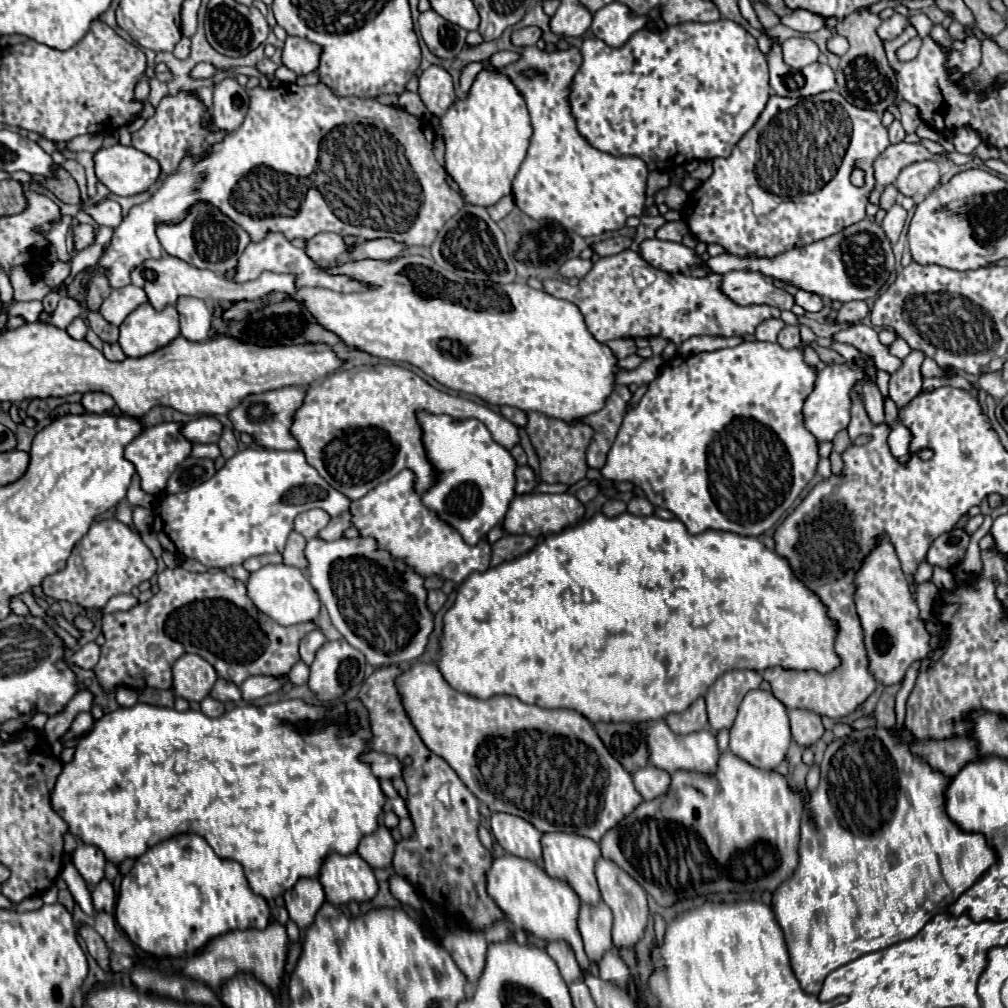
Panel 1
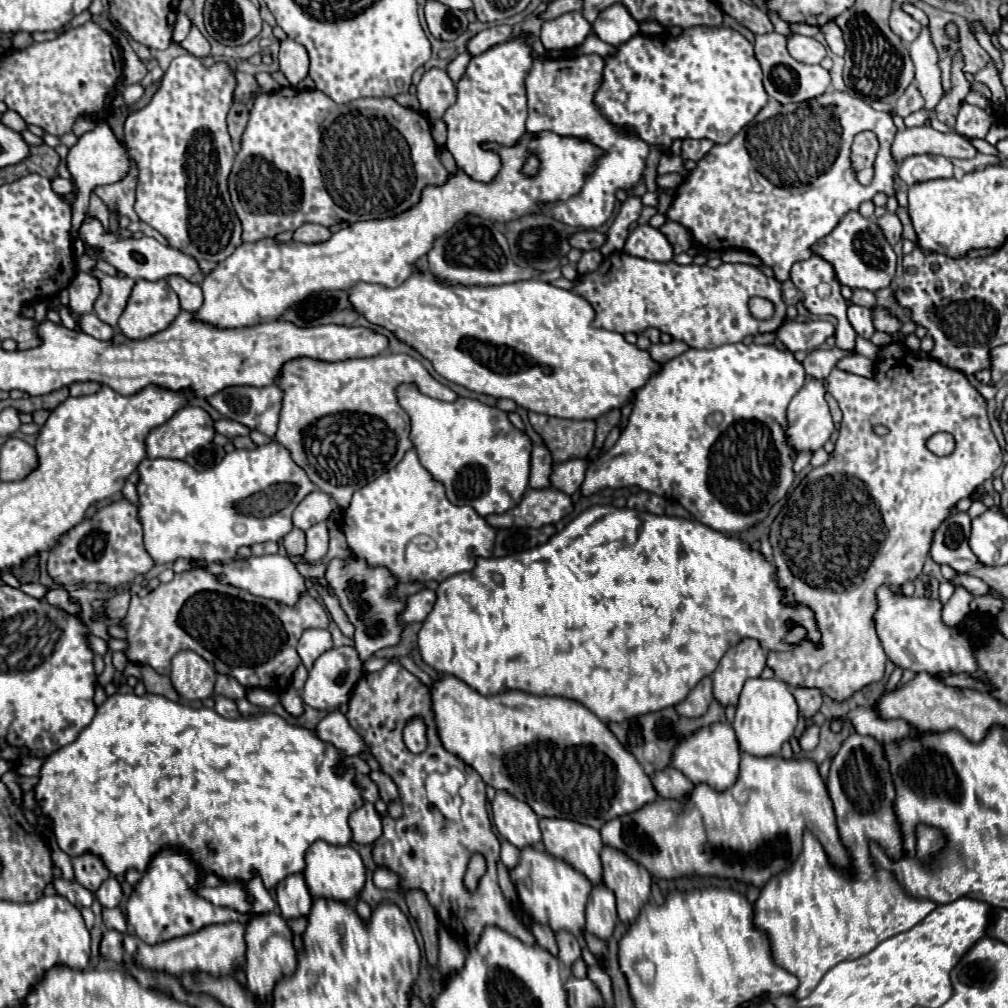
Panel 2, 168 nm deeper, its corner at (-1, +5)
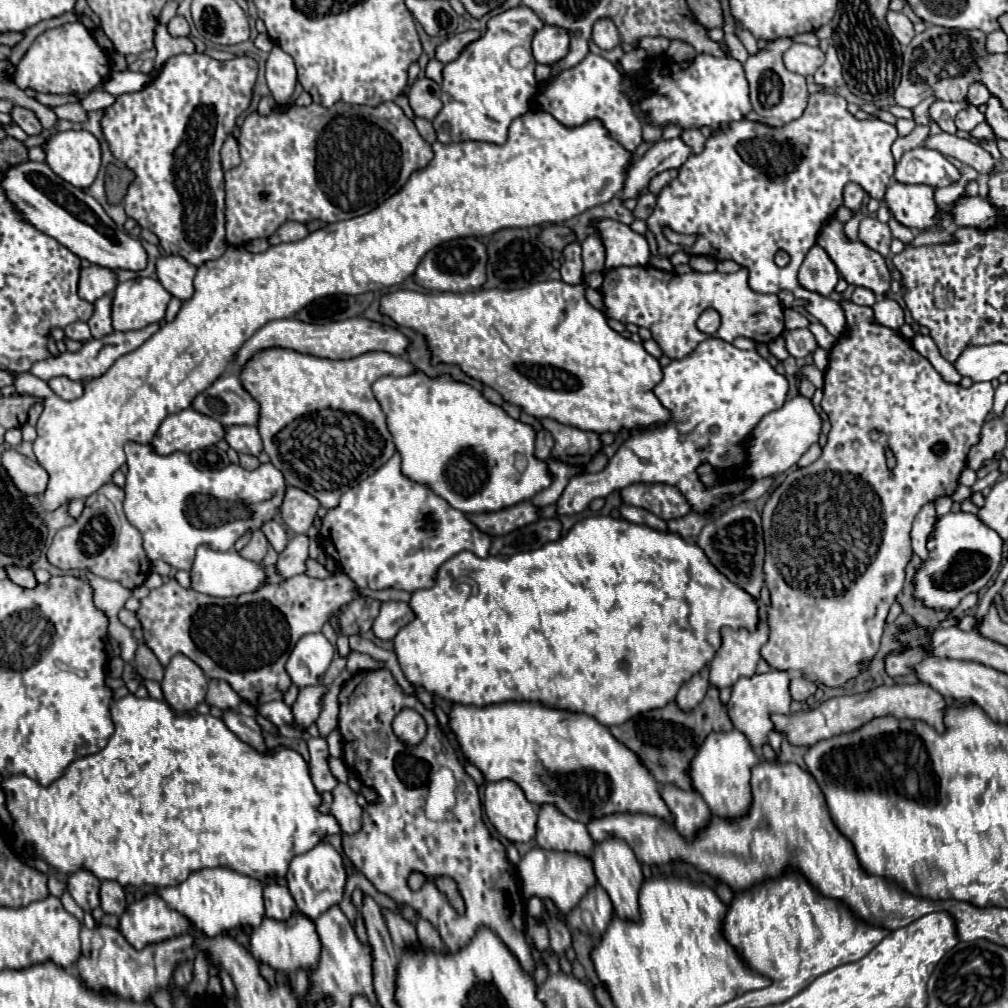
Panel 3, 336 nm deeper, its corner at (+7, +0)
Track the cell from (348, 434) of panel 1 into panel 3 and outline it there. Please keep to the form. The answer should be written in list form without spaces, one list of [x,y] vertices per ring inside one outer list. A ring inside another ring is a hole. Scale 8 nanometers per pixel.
[[[269,348],[249,360],[241,370],[241,382],[261,406],[257,430],[263,440],[263,450],[269,454],[273,466],[285,476],[289,486],[309,492],[323,508],[331,510],[339,506],[341,496],[349,488],[355,488],[361,480],[369,478],[395,454],[395,442],[387,428],[385,412],[381,410],[371,386],[383,376],[407,374],[413,374],[413,364],[403,356],[387,352],[367,352],[351,360],[323,360],[293,350]]]

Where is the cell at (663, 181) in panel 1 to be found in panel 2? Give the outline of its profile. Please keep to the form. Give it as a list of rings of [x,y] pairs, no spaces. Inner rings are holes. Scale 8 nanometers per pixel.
[[[667,173],[667,175],[657,177],[657,185],[659,185],[661,189],[675,189],[675,187],[681,185],[681,181],[683,181],[681,173]]]

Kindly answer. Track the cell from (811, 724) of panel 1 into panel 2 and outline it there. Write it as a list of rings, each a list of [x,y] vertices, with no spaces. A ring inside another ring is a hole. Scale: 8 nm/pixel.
[[[793,687],[793,695],[797,699],[799,711],[809,719],[821,707],[821,691],[817,687]]]

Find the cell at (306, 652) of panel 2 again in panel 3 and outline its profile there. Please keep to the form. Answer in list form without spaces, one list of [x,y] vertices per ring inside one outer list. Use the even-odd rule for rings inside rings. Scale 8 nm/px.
[[[305,634],[287,660],[287,674],[299,688],[317,684],[333,658],[331,642],[321,634]]]

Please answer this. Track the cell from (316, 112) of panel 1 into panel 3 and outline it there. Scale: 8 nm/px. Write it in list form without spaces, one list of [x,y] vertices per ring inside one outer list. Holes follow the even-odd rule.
[[[337,102],[331,108],[323,108],[319,104],[275,106],[267,116],[251,112],[245,118],[239,134],[241,164],[225,172],[227,242],[231,246],[243,246],[255,238],[269,238],[287,220],[307,224],[309,220],[339,222],[363,216],[383,204],[377,202],[381,198],[381,192],[365,192],[365,188],[393,188],[395,192],[409,180],[413,172],[425,170],[433,158],[433,152],[431,144],[419,136],[413,120],[409,120],[395,102],[385,102],[377,108]],[[377,108],[385,108],[385,112],[389,112],[389,118],[379,118],[375,114]]]

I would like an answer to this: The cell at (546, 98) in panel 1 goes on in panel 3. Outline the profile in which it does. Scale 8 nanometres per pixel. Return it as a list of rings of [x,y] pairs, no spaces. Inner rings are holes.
[[[587,54],[577,66],[563,70],[555,80],[543,82],[531,104],[537,112],[549,112],[567,128],[583,126],[589,120],[601,120],[613,140],[617,140],[627,152],[635,152],[641,144],[641,120],[635,114],[633,104],[621,90],[621,72],[613,62],[597,54]]]

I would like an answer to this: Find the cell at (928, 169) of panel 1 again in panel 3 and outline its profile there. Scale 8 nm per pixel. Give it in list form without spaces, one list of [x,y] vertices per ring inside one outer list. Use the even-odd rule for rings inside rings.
[[[923,146],[905,152],[895,164],[895,180],[901,184],[927,184],[931,188],[943,188],[959,180],[959,170],[939,152]]]

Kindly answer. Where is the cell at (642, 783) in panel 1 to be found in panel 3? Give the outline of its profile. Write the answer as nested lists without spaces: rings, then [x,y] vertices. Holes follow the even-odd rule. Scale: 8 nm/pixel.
[[[675,784],[661,786],[661,798],[673,814],[673,824],[681,836],[691,840],[709,822],[711,810],[695,790],[681,790]]]

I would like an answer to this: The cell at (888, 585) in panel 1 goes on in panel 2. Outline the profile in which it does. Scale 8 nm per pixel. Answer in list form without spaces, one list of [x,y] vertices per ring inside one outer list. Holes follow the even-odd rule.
[[[881,587],[877,591],[877,599],[879,599],[879,609],[875,613],[875,625],[877,625],[877,635],[883,643],[883,649],[887,653],[887,657],[903,669],[911,669],[915,673],[925,671],[929,675],[937,675],[941,677],[941,673],[945,675],[969,675],[973,679],[983,679],[983,673],[977,665],[973,647],[969,643],[969,635],[965,631],[959,631],[957,627],[947,627],[941,619],[941,601],[939,599],[917,599],[917,597],[905,597],[905,595],[895,595],[891,593],[887,587]]]

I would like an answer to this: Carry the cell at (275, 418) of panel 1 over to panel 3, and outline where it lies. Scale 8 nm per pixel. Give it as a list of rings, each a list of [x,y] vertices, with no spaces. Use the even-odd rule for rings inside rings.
[[[229,370],[219,376],[205,392],[195,396],[191,406],[209,418],[215,418],[223,426],[257,426],[261,408],[259,402],[241,384],[237,370]]]

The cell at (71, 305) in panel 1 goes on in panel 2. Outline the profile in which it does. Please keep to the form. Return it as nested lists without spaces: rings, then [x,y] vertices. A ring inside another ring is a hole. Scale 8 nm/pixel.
[[[79,271],[69,285],[69,305],[75,315],[85,315],[93,311],[93,303],[99,297],[99,279]]]

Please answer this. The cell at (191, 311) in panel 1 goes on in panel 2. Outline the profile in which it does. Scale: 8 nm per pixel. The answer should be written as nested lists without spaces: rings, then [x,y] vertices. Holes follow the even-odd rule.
[[[171,275],[167,279],[167,283],[179,295],[181,309],[185,309],[189,313],[195,313],[201,307],[203,291],[201,291],[201,287],[197,283],[189,283],[189,279],[181,279],[181,275]]]

